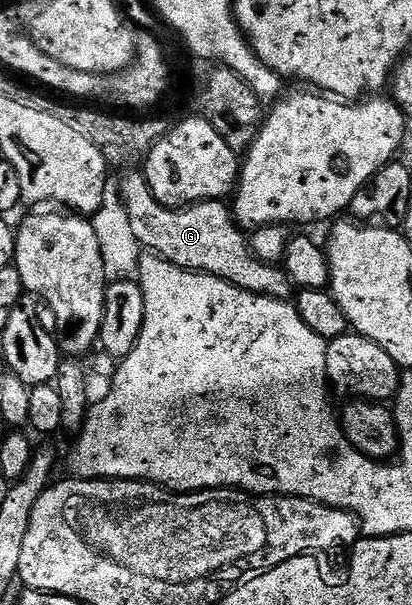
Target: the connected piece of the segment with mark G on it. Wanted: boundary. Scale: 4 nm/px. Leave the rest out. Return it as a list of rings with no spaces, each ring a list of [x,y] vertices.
[[[131,168],[120,173],[118,179],[130,227],[144,251],[165,259],[169,264],[177,264],[182,270],[212,274],[254,294],[268,294],[271,298],[284,300],[292,297],[293,284],[289,276],[278,265],[263,262],[251,253],[248,235],[235,221],[232,207],[226,201],[197,202],[182,208],[162,206],[149,188],[146,173]]]

